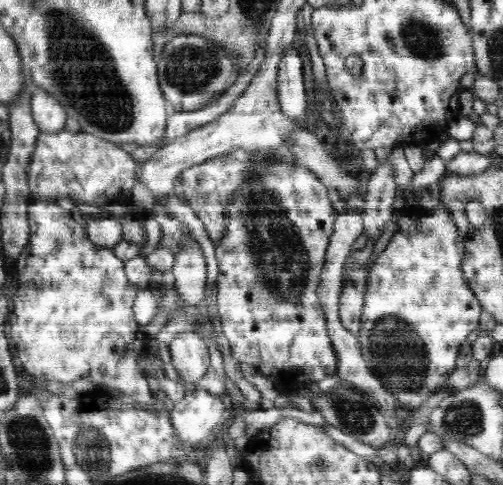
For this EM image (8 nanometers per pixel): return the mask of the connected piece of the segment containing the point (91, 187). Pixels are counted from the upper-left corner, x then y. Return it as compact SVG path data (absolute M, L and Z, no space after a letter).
M85 131L41 133L36 141L30 165L28 185L31 195L40 199L70 199L77 204L123 204L130 206L134 187L134 159L130 153L108 140Z

